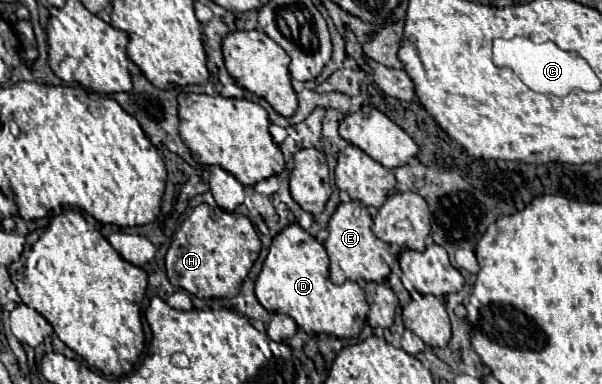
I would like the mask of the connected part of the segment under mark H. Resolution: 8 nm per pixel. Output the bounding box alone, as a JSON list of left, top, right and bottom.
[165,203,261,299]

